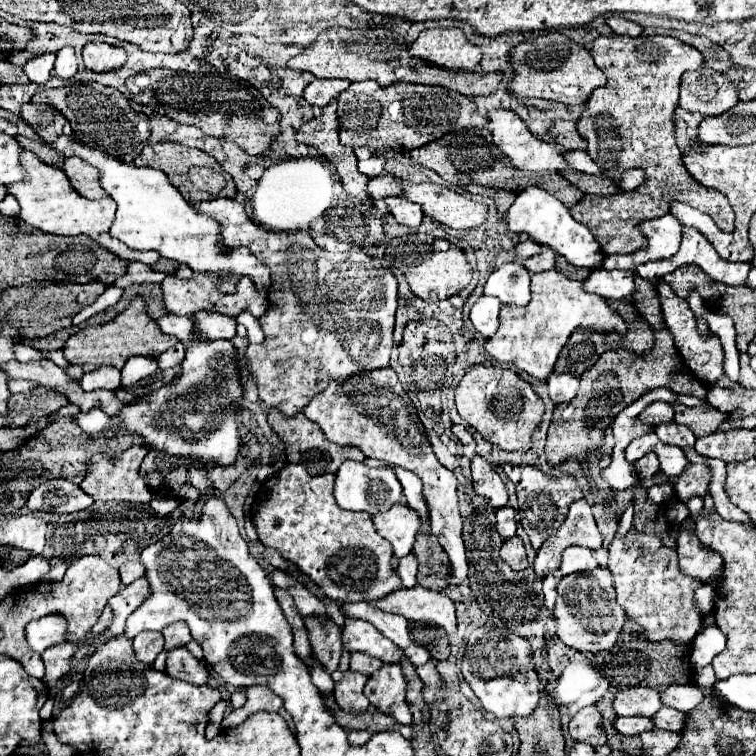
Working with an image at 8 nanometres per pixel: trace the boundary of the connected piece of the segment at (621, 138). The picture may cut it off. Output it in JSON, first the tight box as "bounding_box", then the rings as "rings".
{"bounding_box":[569,35,735,255],"rings":[[[621,35],[599,37],[593,41],[591,53],[595,65],[607,75],[607,85],[593,91],[577,123],[579,135],[587,141],[587,155],[603,167],[603,175],[615,185],[623,177],[623,171],[631,167],[643,169],[647,179],[633,191],[617,187],[619,191],[613,195],[583,195],[583,199],[569,209],[571,215],[595,235],[605,255],[643,249],[647,237],[639,231],[639,223],[667,215],[671,201],[681,201],[709,213],[721,231],[731,233],[735,229],[735,213],[727,197],[691,179],[675,143],[679,77],[687,69],[703,67],[703,55],[675,37],[653,35],[639,35],[635,39]]]}

